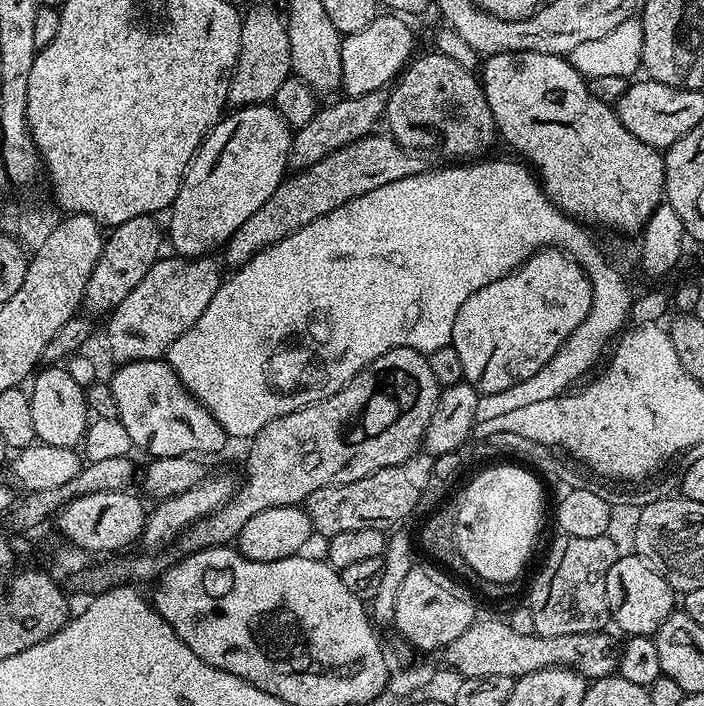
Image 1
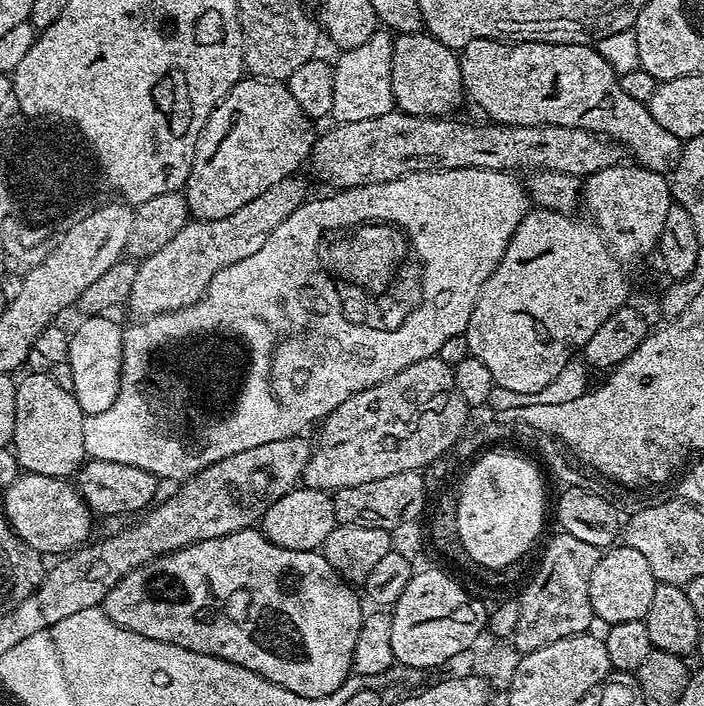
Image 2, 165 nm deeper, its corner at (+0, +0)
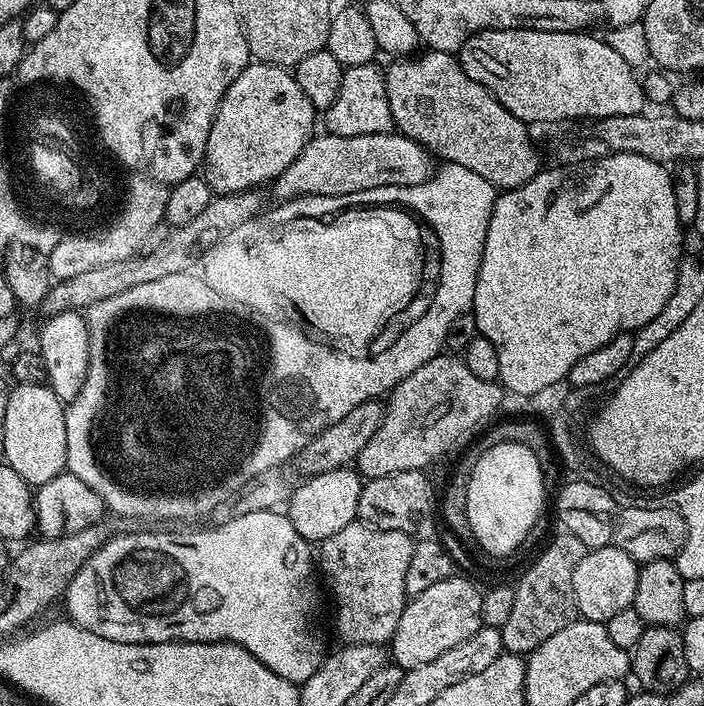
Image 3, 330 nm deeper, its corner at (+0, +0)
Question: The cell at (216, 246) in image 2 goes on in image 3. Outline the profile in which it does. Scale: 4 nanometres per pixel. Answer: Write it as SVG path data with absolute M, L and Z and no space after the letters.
M396 130L361 136L323 135L313 135L302 154L274 181L277 201L306 194L354 194L374 190L374 186L414 186L427 180L434 171L428 149Z

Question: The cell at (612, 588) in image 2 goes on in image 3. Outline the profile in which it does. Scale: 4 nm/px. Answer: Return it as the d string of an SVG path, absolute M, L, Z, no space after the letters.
M608 544L604 548L585 551L582 562L574 570L574 598L576 611L585 620L607 625L614 614L632 607L634 590L638 590L638 574L641 565L626 550Z

